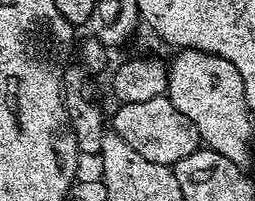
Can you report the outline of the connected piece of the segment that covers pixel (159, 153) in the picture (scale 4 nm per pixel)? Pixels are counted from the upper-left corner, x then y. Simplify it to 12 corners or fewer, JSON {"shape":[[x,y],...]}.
{"shape":[[168,96],[118,104],[111,129],[172,167],[203,142]]}

